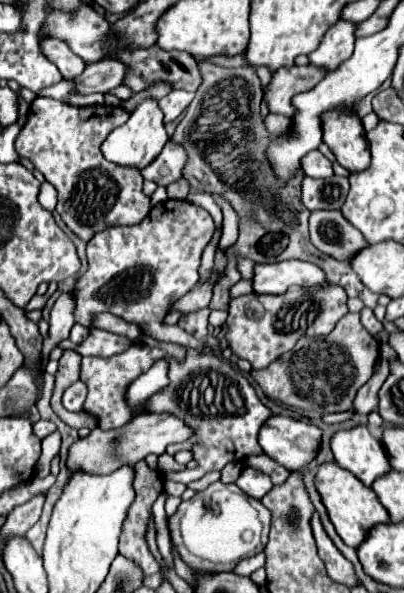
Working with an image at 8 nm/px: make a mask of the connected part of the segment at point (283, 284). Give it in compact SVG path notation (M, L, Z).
M284 260L276 264L254 266L254 292L256 294L282 294L290 286L312 288L326 284L326 272L306 260Z

